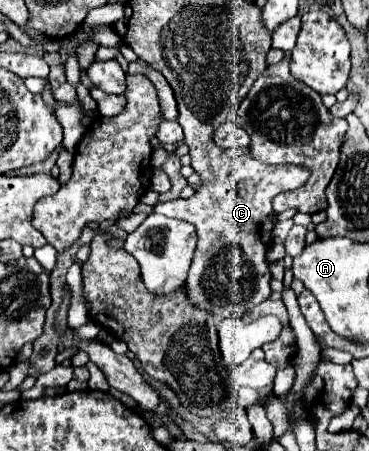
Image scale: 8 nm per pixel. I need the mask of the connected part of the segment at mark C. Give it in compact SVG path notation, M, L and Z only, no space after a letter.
M240 155L230 161L226 175L220 173L212 181L200 183L200 189L194 187L194 197L154 205L154 213L196 225L198 247L186 279L188 295L196 307L216 313L216 319L224 319L228 315L220 315L220 309L234 311L240 305L252 309L270 297L272 275L264 255L272 243L272 229L276 225L272 199L282 191L302 187L308 177L310 171L298 165L264 165L250 155Z

